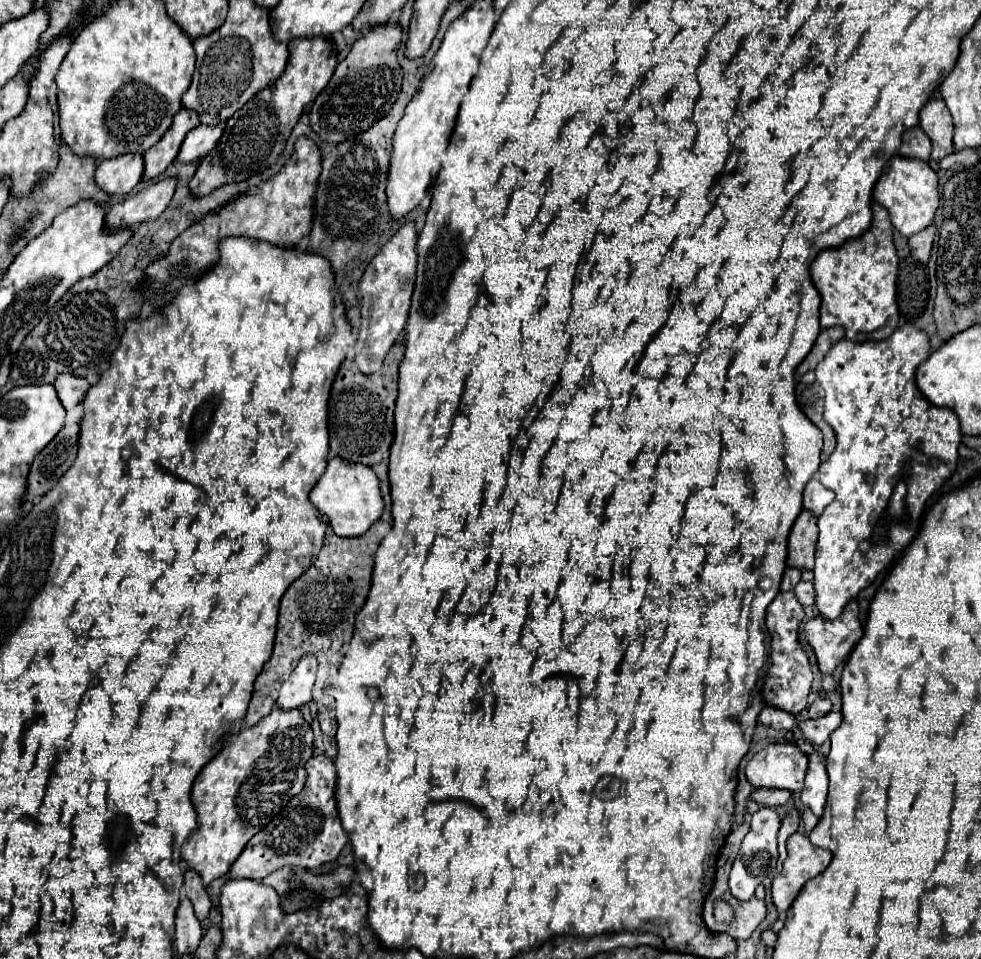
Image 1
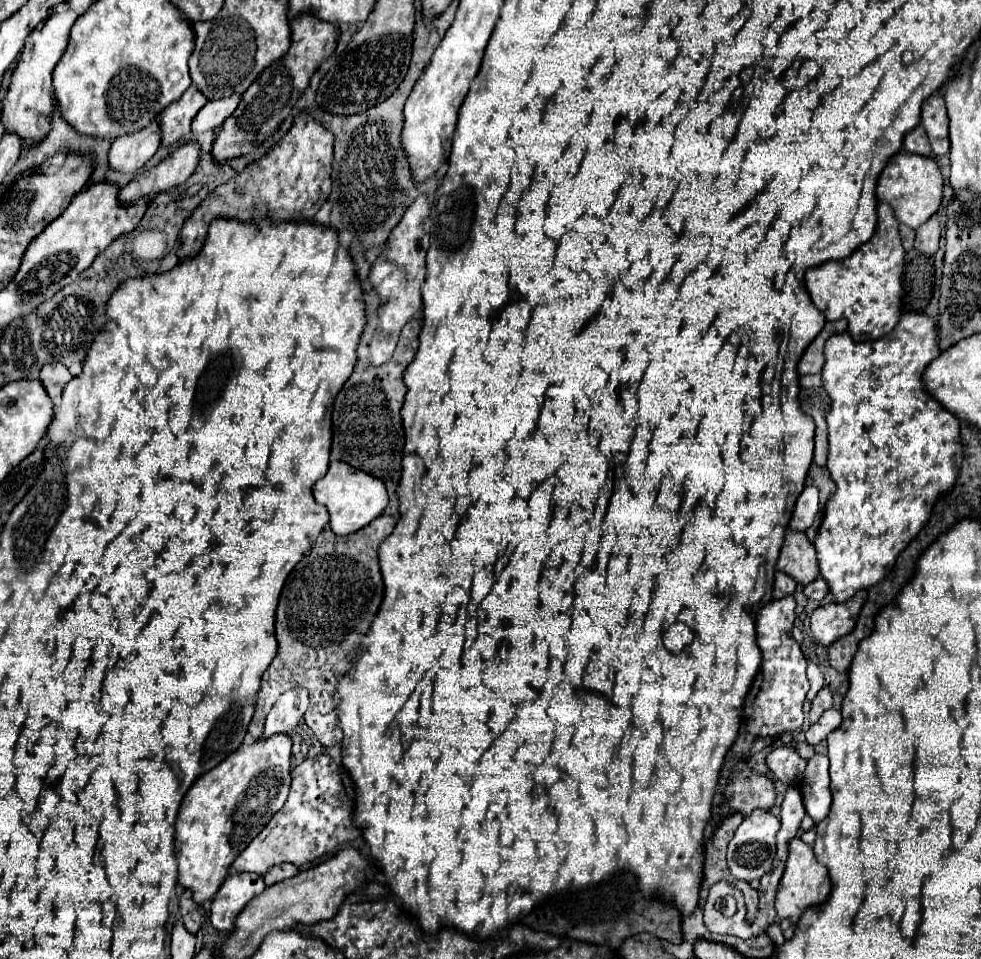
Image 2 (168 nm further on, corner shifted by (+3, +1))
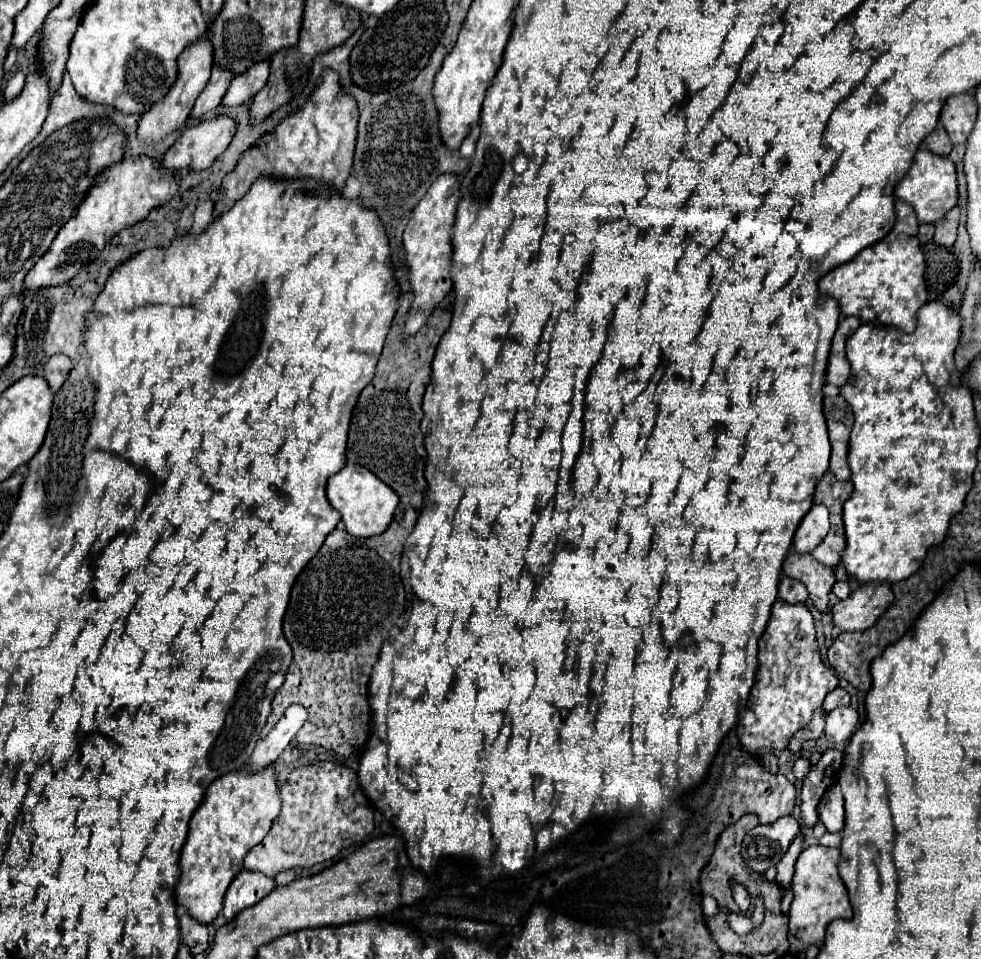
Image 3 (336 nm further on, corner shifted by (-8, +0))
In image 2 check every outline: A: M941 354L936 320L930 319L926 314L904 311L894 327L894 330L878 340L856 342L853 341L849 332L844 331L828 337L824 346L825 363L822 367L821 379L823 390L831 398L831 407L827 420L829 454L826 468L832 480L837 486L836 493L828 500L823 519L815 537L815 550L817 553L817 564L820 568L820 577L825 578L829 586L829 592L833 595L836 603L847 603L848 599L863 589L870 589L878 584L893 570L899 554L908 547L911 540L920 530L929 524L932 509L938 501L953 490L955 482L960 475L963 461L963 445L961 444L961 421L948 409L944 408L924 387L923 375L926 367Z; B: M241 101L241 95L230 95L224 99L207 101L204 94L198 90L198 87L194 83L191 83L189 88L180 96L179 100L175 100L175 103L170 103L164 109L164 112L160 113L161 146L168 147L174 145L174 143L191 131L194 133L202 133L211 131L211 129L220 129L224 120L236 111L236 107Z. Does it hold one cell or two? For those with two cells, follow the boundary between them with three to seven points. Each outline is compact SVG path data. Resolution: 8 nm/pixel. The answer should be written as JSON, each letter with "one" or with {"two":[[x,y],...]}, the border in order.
{"A":"one","B":{"two":[[207,101],[192,118],[191,130]]}}

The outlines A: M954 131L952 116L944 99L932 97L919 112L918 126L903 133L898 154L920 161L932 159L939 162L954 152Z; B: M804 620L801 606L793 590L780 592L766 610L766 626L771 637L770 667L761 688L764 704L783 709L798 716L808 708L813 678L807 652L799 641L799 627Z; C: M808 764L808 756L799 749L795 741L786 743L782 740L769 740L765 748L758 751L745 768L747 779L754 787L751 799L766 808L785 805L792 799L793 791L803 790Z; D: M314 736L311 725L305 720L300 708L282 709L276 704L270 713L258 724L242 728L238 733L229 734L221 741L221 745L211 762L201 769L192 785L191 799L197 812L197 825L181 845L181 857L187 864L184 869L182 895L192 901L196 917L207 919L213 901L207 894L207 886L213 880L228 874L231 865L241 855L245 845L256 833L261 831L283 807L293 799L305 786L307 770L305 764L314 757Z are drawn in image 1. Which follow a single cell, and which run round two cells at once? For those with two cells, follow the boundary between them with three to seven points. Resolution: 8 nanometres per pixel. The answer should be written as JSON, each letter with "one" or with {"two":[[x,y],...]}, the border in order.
{"A":{"two":[[917,126],[924,132],[931,143],[930,158]]},"B":"one","C":{"two":[[754,789],[766,787],[790,789],[792,791]]},"D":{"two":[[187,868],[192,868],[206,886]]}}

